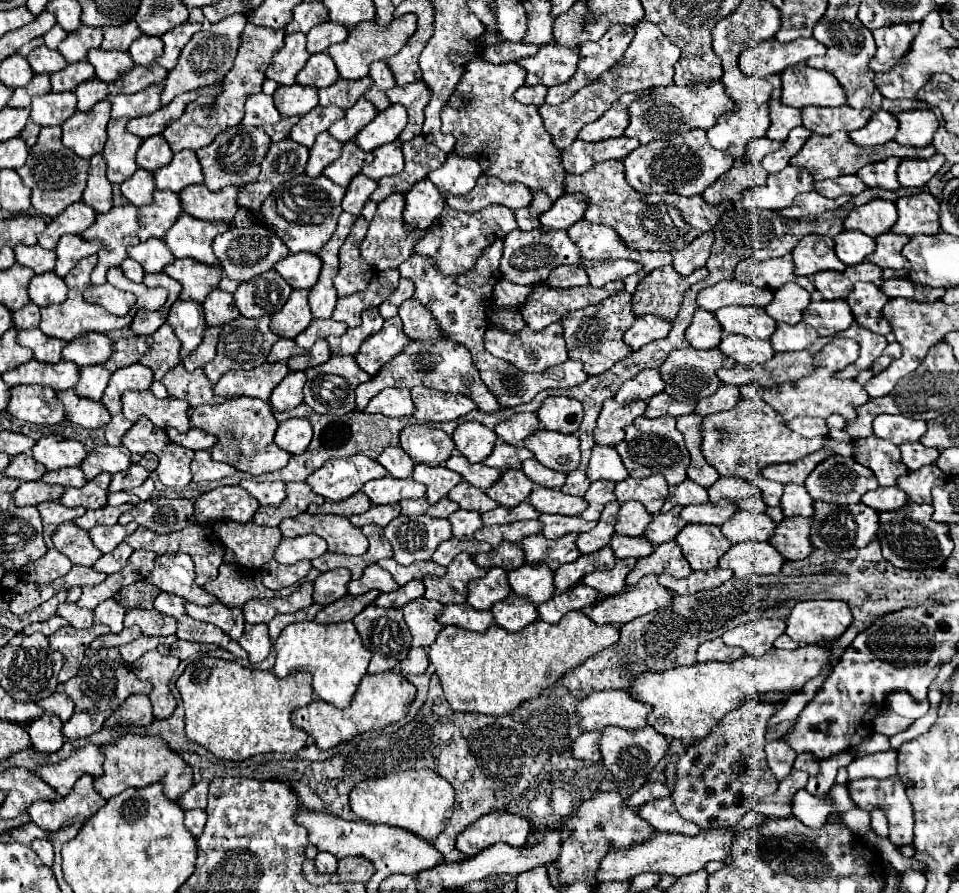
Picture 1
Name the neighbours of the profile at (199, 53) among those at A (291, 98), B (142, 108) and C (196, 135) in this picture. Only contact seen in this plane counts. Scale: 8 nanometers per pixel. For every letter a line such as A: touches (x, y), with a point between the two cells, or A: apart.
A: apart
B: touches (161, 93)
C: touches (236, 54)

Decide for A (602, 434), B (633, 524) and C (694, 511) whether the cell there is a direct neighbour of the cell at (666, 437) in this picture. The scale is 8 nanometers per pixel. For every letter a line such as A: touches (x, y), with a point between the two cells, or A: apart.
A: touches (624, 431)
B: apart
C: apart

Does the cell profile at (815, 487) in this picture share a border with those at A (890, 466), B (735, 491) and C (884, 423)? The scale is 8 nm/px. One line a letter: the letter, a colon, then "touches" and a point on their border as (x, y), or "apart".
A: touches (867, 467)
B: apart
C: apart

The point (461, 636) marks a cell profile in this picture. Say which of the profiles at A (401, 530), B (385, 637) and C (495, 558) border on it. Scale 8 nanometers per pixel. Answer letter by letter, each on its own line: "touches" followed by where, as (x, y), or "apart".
A: apart
B: apart
C: apart

